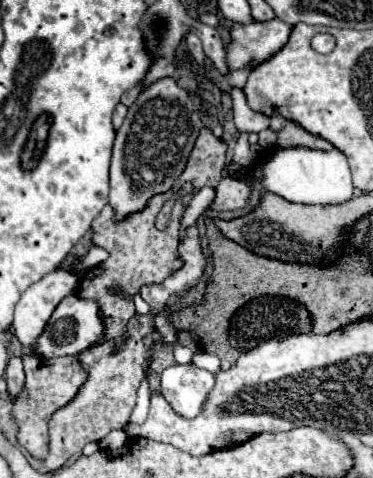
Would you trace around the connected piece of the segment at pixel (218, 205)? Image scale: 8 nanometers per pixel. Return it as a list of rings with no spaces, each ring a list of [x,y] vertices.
[[[251,173],[245,175],[227,175],[221,179],[221,183],[215,189],[215,199],[209,205],[211,211],[237,211],[243,209],[251,199],[251,185],[247,179],[235,179],[235,177],[253,177]]]

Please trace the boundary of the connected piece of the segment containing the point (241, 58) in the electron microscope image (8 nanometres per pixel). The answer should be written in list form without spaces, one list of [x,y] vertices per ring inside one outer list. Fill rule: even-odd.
[[[271,19],[271,21],[253,21],[249,25],[233,25],[231,29],[231,43],[227,47],[227,61],[229,61],[229,67],[231,69],[241,69],[245,67],[249,61],[255,61],[255,63],[263,63],[265,59],[269,59],[271,55],[275,55],[289,39],[291,35],[291,25],[287,25],[285,21],[279,21],[279,19]]]

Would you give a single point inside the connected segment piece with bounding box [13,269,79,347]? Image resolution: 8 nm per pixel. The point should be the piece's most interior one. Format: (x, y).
(33, 311)

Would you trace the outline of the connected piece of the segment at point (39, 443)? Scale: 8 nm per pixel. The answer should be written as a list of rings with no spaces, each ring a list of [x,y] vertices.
[[[23,355],[23,365],[25,365],[25,375],[27,375],[25,393],[19,395],[13,403],[13,419],[19,427],[17,441],[35,459],[45,459],[47,453],[49,453],[49,447],[47,447],[47,421],[51,419],[51,415],[57,409],[61,409],[63,405],[73,401],[75,393],[79,393],[79,389],[83,387],[83,383],[87,381],[89,375],[81,365],[79,355],[75,355],[75,357],[57,357],[57,359],[47,359],[47,361],[43,361],[37,355]]]

